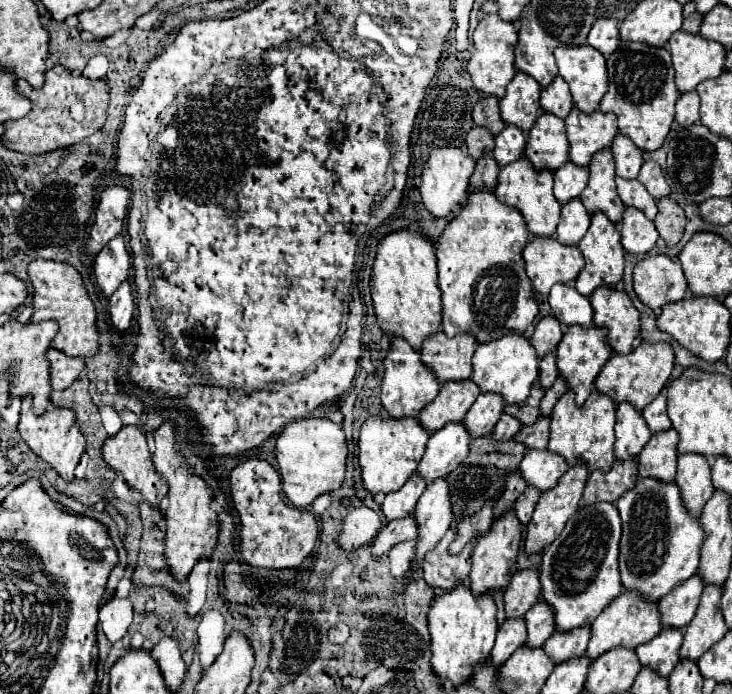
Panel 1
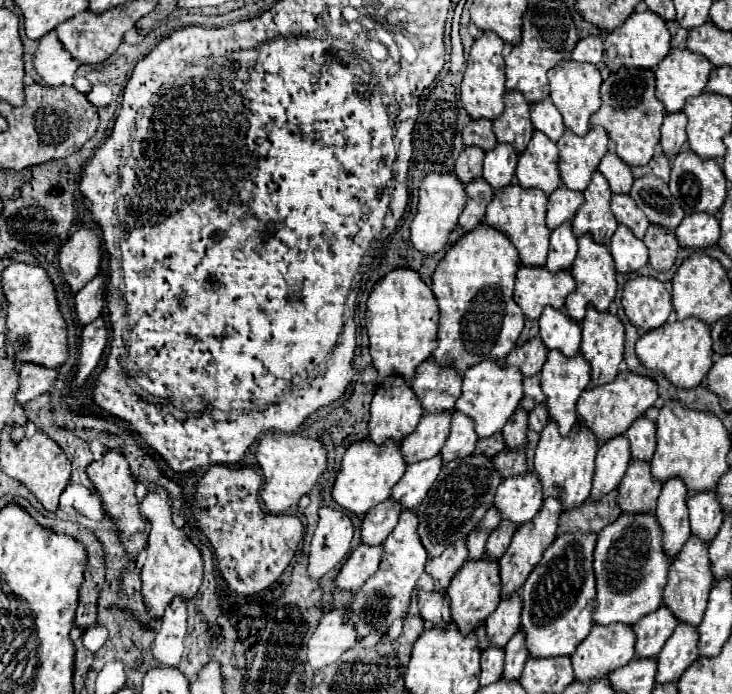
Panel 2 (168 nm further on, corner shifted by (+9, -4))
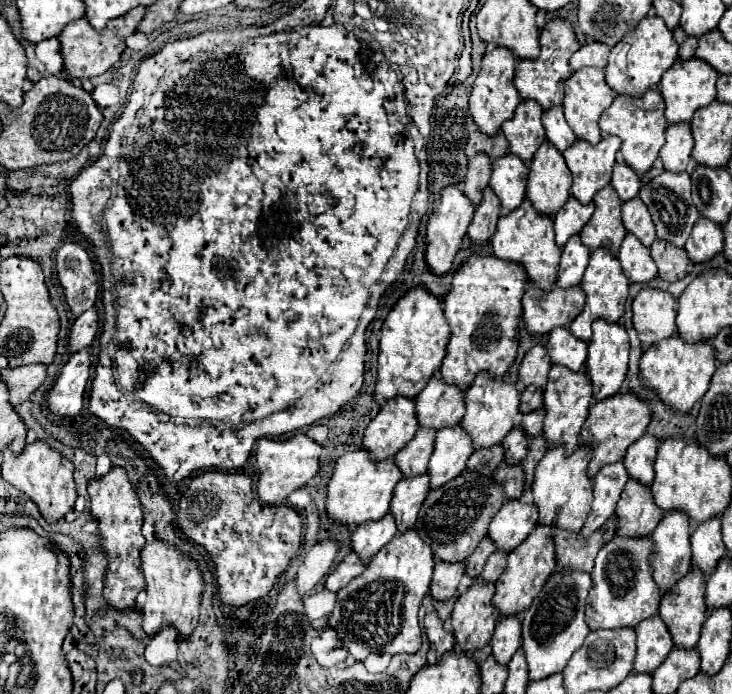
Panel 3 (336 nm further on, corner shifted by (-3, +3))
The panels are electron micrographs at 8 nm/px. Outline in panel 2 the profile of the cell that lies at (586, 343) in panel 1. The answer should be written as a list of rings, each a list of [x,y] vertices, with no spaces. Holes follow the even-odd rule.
[[[554,350],[548,352],[546,364],[540,372],[540,386],[542,386],[542,392],[546,396],[546,408],[548,408],[550,420],[558,424],[558,430],[562,436],[568,436],[570,428],[574,426],[576,416],[578,416],[576,414],[576,402],[588,384],[590,384],[590,372],[588,372],[588,364],[582,356],[576,354],[574,358],[568,358],[568,356],[554,352]]]

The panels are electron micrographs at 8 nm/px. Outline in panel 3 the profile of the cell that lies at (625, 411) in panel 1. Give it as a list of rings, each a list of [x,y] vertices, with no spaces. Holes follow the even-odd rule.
[[[616,461],[612,465],[604,465],[600,473],[594,477],[594,503],[592,511],[582,527],[582,535],[588,537],[592,531],[600,529],[614,515],[620,493],[628,481],[628,471],[624,469],[624,461]]]

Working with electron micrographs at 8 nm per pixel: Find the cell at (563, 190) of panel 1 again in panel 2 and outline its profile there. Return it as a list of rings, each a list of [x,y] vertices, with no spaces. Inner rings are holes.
[[[564,186],[556,188],[550,196],[548,196],[548,218],[546,218],[546,224],[550,230],[562,226],[564,222],[570,222],[580,204],[584,202],[584,196],[578,194],[578,192],[572,192]]]

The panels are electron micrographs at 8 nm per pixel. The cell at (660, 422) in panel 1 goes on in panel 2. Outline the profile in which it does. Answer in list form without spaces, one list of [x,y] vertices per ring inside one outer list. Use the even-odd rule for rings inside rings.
[[[646,416],[636,420],[632,428],[626,432],[626,438],[630,442],[630,454],[632,460],[642,460],[650,462],[652,452],[656,448],[656,428],[654,422],[650,422]]]

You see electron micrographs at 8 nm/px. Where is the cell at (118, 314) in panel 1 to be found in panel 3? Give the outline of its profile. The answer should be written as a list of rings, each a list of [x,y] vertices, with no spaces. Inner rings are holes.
[[[86,347],[76,351],[70,361],[62,367],[60,377],[56,379],[50,395],[48,395],[48,409],[60,417],[74,417],[82,409],[84,389],[90,377],[92,367],[92,349]]]

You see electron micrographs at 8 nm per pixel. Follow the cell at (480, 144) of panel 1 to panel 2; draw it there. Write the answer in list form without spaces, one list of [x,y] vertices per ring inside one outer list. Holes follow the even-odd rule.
[[[464,148],[464,152],[456,160],[454,174],[460,176],[462,184],[468,184],[482,176],[482,160],[484,160],[482,148]]]

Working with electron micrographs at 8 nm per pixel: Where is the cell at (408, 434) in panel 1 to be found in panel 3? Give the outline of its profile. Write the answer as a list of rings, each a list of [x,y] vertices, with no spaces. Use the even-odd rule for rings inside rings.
[[[366,449],[346,453],[336,461],[336,469],[328,483],[328,503],[326,503],[328,515],[334,521],[340,521],[346,525],[354,525],[354,523],[360,525],[370,519],[382,519],[390,511],[388,505],[392,501],[394,487],[400,479],[402,475],[394,457],[384,461],[372,461]]]

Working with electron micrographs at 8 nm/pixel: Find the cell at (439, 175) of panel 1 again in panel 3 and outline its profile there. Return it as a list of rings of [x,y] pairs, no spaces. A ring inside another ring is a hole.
[[[450,185],[450,187],[442,189],[440,205],[438,205],[436,211],[430,213],[430,217],[428,217],[428,231],[426,231],[426,239],[428,239],[426,261],[428,261],[432,273],[442,275],[442,273],[448,273],[452,269],[454,255],[462,247],[462,239],[464,239],[466,229],[468,229],[468,225],[472,221],[474,209],[476,207],[472,207],[472,201],[458,189],[458,185]]]

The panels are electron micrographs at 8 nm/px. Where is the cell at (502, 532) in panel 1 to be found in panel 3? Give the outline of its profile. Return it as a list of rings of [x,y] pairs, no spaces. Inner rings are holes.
[[[476,579],[468,587],[468,591],[458,597],[454,611],[452,611],[452,629],[454,629],[456,643],[460,645],[460,647],[456,647],[456,651],[468,653],[468,651],[484,647],[492,639],[494,625],[498,623],[496,607],[492,605],[492,589],[494,589],[494,585],[480,585],[480,579]]]

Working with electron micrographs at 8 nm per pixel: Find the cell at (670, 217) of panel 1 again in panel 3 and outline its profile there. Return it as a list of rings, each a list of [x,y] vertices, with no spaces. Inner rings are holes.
[[[656,239],[650,247],[652,257],[658,265],[658,275],[664,281],[682,279],[688,273],[688,253],[686,249],[676,249],[676,245],[668,245],[664,239]]]

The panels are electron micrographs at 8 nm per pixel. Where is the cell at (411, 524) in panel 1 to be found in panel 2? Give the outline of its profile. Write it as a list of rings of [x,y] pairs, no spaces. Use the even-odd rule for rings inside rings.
[[[360,544],[340,568],[334,584],[342,590],[356,590],[360,588],[378,568],[382,548],[366,548]]]

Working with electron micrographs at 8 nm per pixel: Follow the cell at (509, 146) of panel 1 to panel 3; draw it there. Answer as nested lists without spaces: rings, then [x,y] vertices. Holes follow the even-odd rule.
[[[506,153],[504,157],[498,157],[492,163],[490,187],[494,189],[502,203],[502,215],[514,211],[526,197],[526,179],[528,179],[526,163],[512,153]]]

